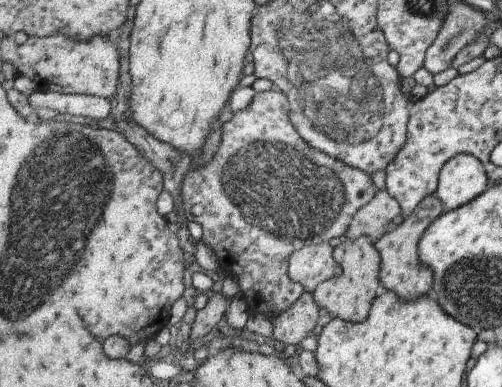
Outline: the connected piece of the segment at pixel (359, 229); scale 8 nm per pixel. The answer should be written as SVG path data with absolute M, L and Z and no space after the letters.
M387 189L377 190L374 197L354 214L345 233L346 239L354 241L358 237L368 235L373 241L378 240L394 227L392 221L400 214L400 204Z

